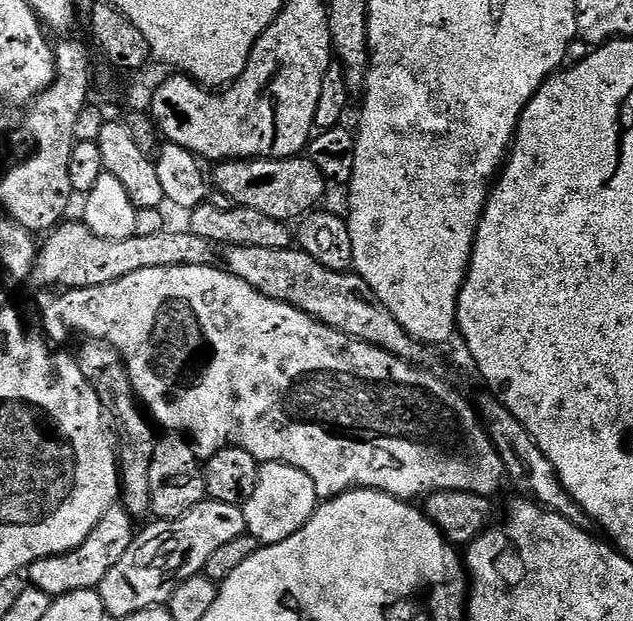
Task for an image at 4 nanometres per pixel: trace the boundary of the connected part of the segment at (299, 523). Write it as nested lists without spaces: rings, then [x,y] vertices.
[[[261,464],[257,470],[255,490],[243,505],[245,531],[257,539],[258,545],[278,544],[291,538],[291,534],[295,534],[313,517],[318,503],[315,482],[311,482],[303,470],[295,470],[295,466],[286,464]]]

